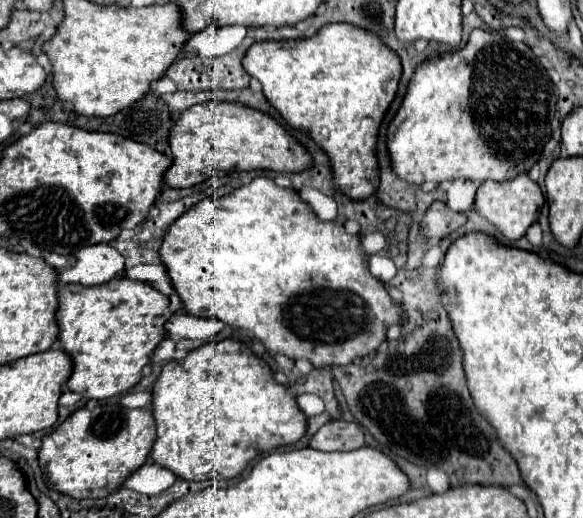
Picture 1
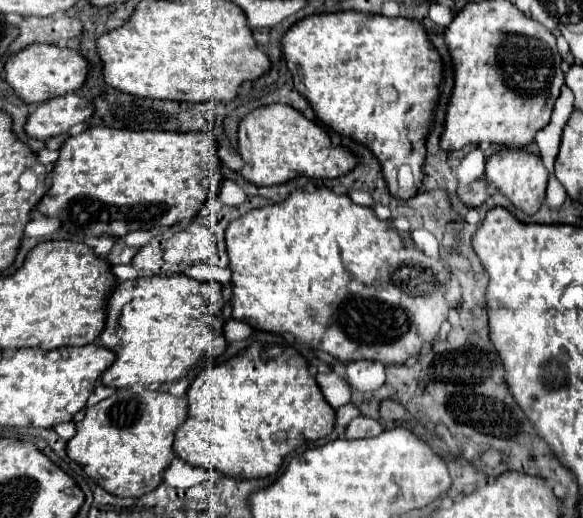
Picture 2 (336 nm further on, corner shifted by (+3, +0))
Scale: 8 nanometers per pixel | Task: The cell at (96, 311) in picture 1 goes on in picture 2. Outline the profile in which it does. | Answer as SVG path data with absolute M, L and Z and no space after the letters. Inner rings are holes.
M173 274L169 278L149 276L117 282L105 302L105 328L99 336L101 346L115 352L115 362L101 374L101 384L109 388L129 388L133 384L149 386L151 382L177 380L203 356L221 356L225 352L227 342L223 336L223 322L221 286L213 280L197 282L183 274Z

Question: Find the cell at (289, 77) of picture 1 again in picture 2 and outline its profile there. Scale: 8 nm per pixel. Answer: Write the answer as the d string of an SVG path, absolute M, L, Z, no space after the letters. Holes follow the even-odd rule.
M355 10L335 14L311 14L285 32L281 40L281 52L287 70L293 76L297 92L309 100L317 118L331 130L363 144L379 160L383 178L393 198L413 198L423 182L425 136L429 132L433 108L439 96L437 86L443 80L441 56L431 46L423 26L407 18L387 18L381 14L365 14ZM383 84L393 84L399 90L399 98L395 104L383 104L377 98L377 88L381 88ZM403 164L407 164L413 170L415 178L415 184L409 190L401 190L397 184L397 170Z

